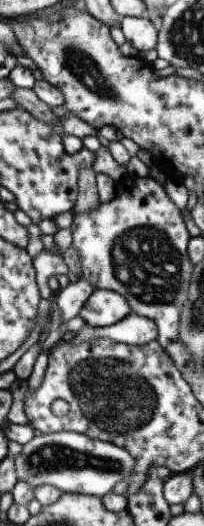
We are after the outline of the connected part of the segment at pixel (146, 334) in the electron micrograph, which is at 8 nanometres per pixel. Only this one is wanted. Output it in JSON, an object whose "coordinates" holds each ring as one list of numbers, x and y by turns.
{"coordinates":[[131,313,120,322,108,327,90,328,87,326,75,336,74,340,82,341,82,339,96,336,138,346,157,340,158,330,157,325,151,319]]}

